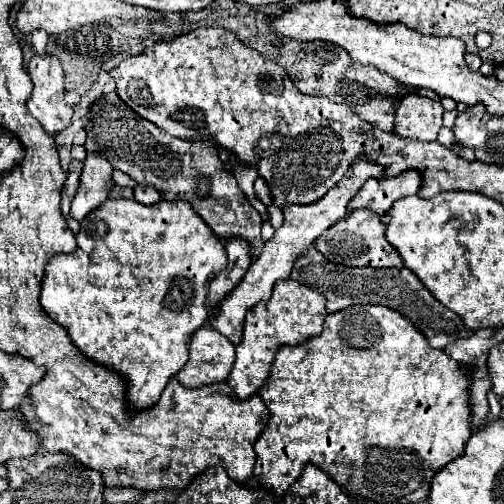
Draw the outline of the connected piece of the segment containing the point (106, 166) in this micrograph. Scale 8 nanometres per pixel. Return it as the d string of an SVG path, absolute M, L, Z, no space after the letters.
M87 156L81 172L81 186L71 202L71 218L81 222L89 212L99 208L113 188L111 164L103 156Z

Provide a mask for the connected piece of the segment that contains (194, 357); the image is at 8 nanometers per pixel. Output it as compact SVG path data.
M203 326L193 334L189 344L189 360L179 370L177 380L187 388L201 388L225 382L235 364L235 346L211 326Z

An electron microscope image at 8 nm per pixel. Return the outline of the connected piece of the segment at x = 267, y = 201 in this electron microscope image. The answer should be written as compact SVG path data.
M261 176L255 180L255 192L257 192L259 200L261 200L265 206L271 206L271 204L273 204L273 198L271 198L271 190L269 190L267 182L265 182Z

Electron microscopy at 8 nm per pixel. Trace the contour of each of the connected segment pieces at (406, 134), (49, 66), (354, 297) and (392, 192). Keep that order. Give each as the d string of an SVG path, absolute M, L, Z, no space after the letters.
M417 93L407 94L397 108L393 132L401 138L437 140L437 134L443 126L441 116L443 106L440 101Z
M35 54L29 62L29 78L33 82L33 94L27 100L27 108L41 122L41 126L55 134L71 124L73 108L63 100L63 68L57 56Z
M309 248L297 262L293 264L291 278L297 282L305 282L309 288L321 292L327 298L327 312L337 312L341 308L353 306L353 304L385 304L421 328L421 332L427 336L429 344L433 348L445 348L455 338L469 338L473 330L465 328L461 316L457 316L453 310L439 304L439 300L423 286L423 282L409 270L409 268L349 268L341 264L331 264L325 260L325 256L317 248Z
M405 170L393 178L369 178L355 194L355 198L349 202L349 210L369 208L381 216L383 224L387 224L391 204L409 194L417 194L421 184L423 176L419 170Z

